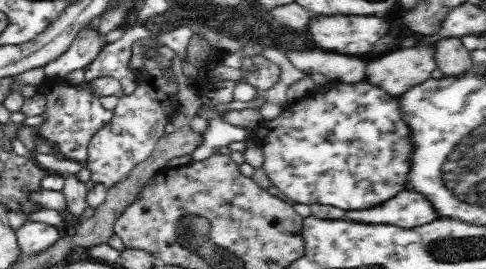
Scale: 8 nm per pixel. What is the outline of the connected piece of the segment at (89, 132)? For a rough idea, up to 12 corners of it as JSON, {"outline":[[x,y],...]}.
{"outline":[[46,76],[39,137],[84,163],[113,119],[92,83]]}

